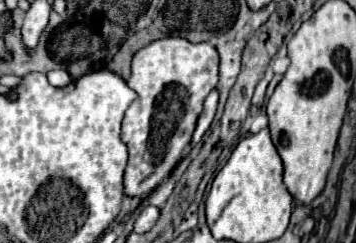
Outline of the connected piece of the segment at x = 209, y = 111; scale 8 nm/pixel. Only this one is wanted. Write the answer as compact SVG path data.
M213 89L205 99L205 107L203 107L203 113L197 121L197 129L195 129L195 135L193 135L193 143L197 143L205 135L205 131L209 129L209 125L215 117L215 111L217 111L217 101L219 101L219 91Z

